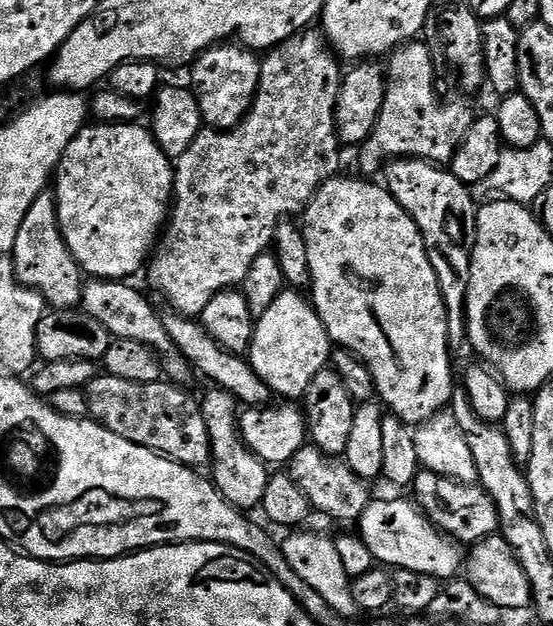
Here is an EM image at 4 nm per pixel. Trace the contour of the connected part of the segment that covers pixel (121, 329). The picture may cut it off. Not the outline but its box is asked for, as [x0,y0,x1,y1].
[80,277,187,383]

